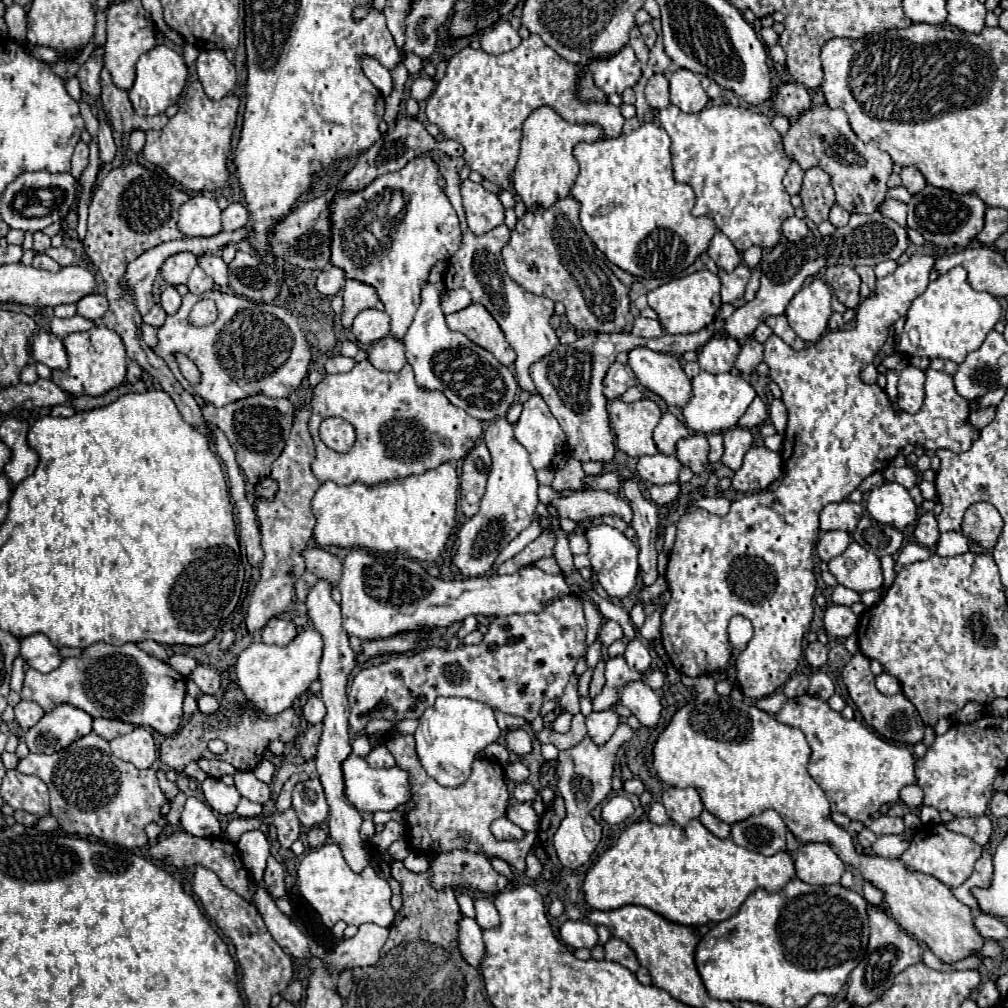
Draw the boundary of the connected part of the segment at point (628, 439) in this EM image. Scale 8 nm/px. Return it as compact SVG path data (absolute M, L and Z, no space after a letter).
M644 397L638 403L624 403L616 399L608 405L608 413L610 423L614 425L616 445L620 451L630 457L658 453L652 439L652 431L660 421L662 411L652 399Z

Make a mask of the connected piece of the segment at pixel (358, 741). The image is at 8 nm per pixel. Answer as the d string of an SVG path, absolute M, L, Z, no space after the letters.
M361 734L357 736L351 743L352 753L365 757L372 749L370 745L370 739L366 734Z

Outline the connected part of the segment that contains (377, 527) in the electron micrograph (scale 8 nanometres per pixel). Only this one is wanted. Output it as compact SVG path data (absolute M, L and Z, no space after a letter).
M442 463L422 475L372 487L364 483L352 483L346 487L324 483L312 499L312 511L316 517L314 541L318 547L362 547L370 551L400 553L418 561L434 561L444 551L456 525L456 489L458 475L450 463Z

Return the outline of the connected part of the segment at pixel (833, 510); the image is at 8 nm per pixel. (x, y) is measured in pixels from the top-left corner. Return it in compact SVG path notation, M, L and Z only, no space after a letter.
M842 501L842 503L830 503L820 513L820 529L832 531L842 529L852 533L864 513L864 507L854 501Z

